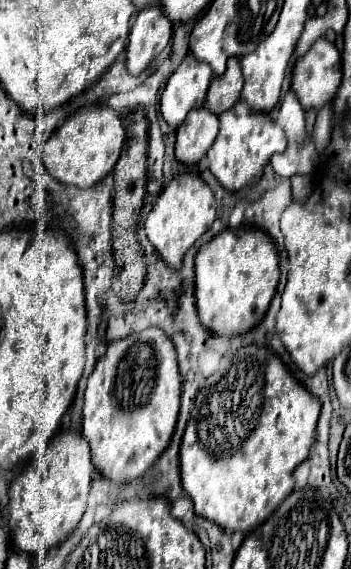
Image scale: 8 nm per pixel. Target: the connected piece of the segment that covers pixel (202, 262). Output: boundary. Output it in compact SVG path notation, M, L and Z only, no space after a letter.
M256 227L222 231L202 245L196 255L196 307L202 325L214 335L248 333L264 319L278 279L278 249L266 231Z

